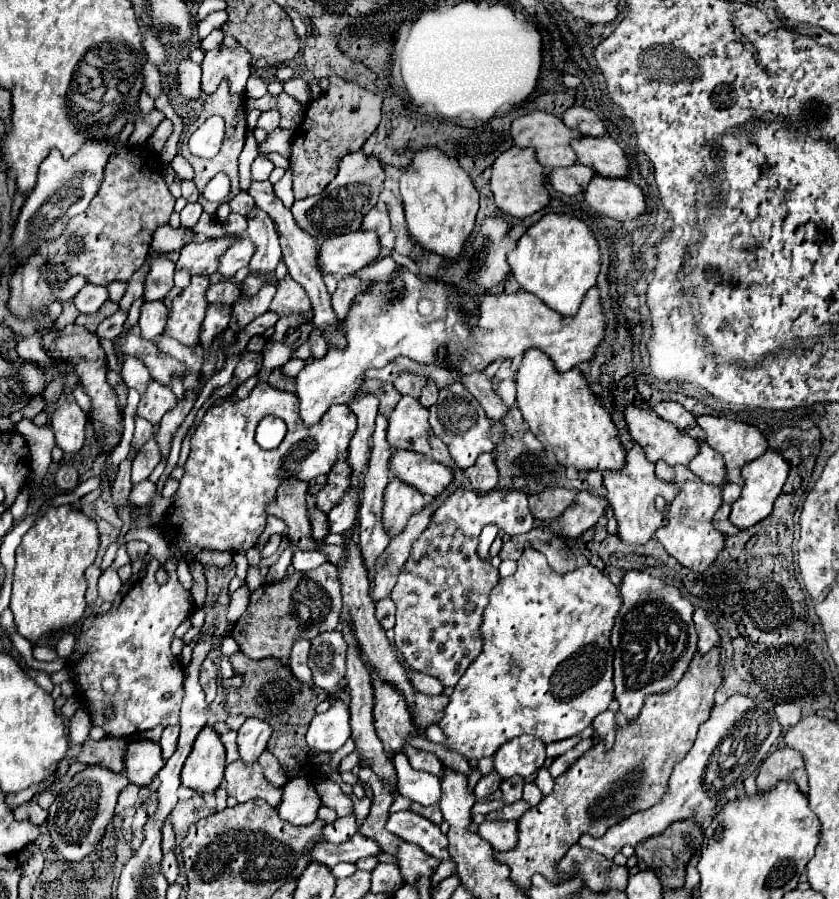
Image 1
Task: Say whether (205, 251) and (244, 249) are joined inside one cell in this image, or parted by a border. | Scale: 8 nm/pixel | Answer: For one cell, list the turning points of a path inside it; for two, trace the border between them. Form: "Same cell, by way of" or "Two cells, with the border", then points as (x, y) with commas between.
Two cells, with the border (218, 271), (219, 259), (226, 253), (228, 248), (234, 245), (236, 240)

